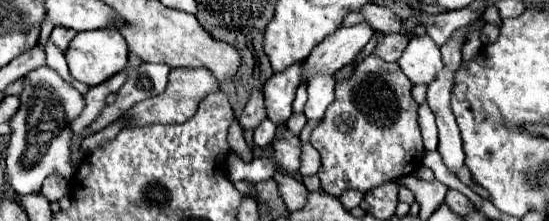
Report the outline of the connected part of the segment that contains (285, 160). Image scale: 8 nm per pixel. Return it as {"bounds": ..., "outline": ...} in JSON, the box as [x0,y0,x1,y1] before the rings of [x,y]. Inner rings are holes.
{"bounds":[272,129,300,173],"outline":[[[286,129],[280,137],[274,139],[272,147],[274,147],[276,165],[290,173],[298,173],[298,169],[300,169],[300,139],[298,139],[298,135],[294,135]]]}

